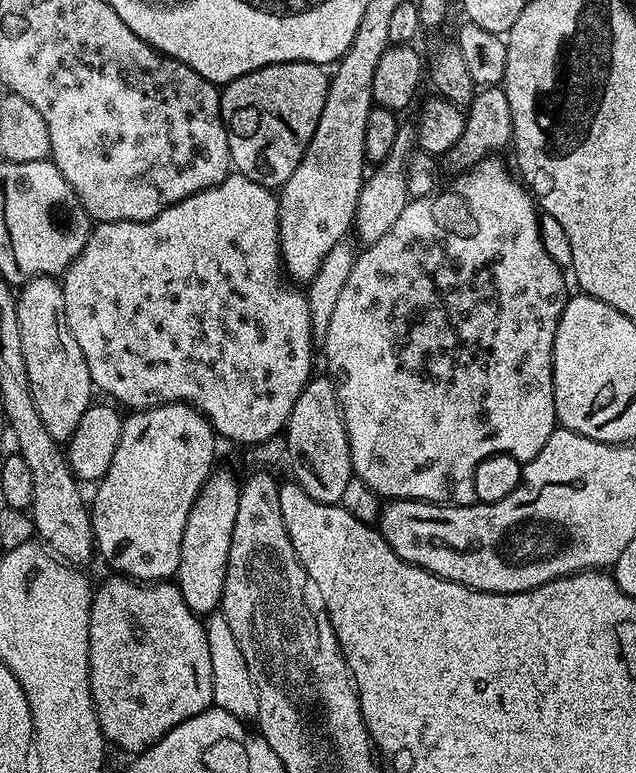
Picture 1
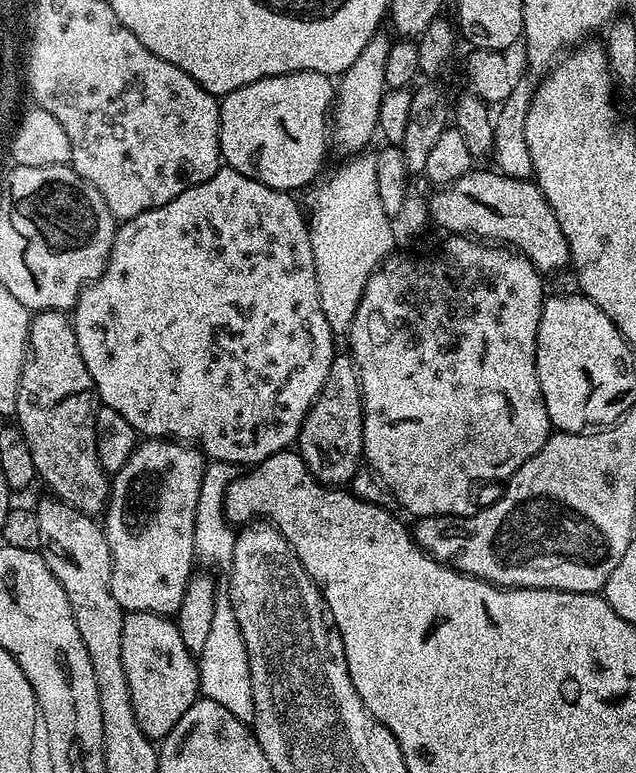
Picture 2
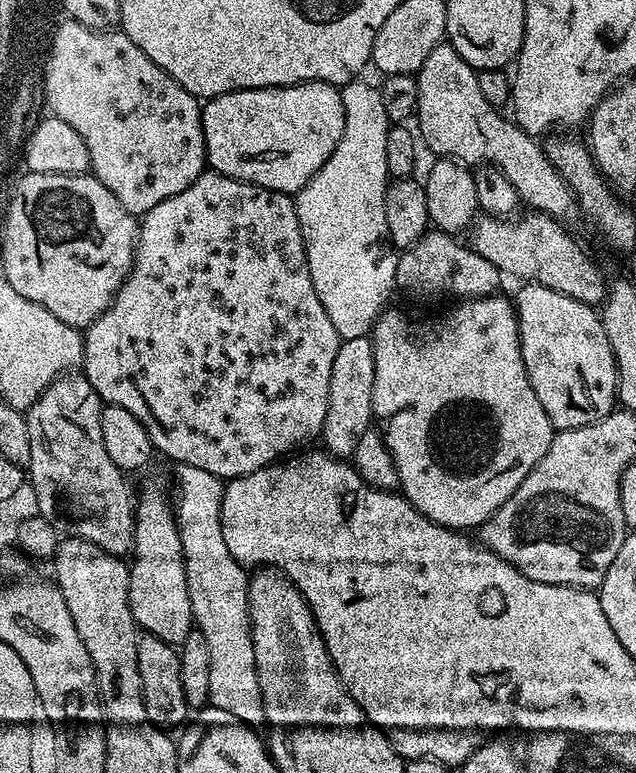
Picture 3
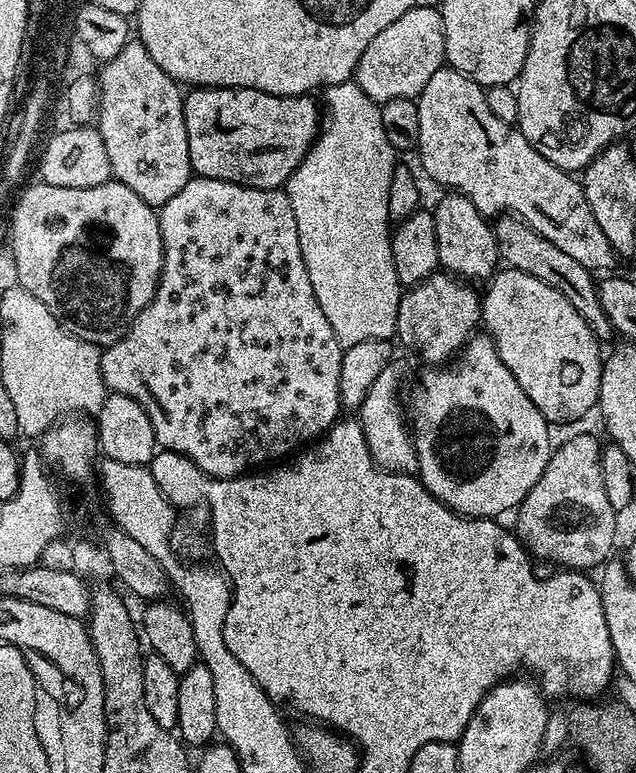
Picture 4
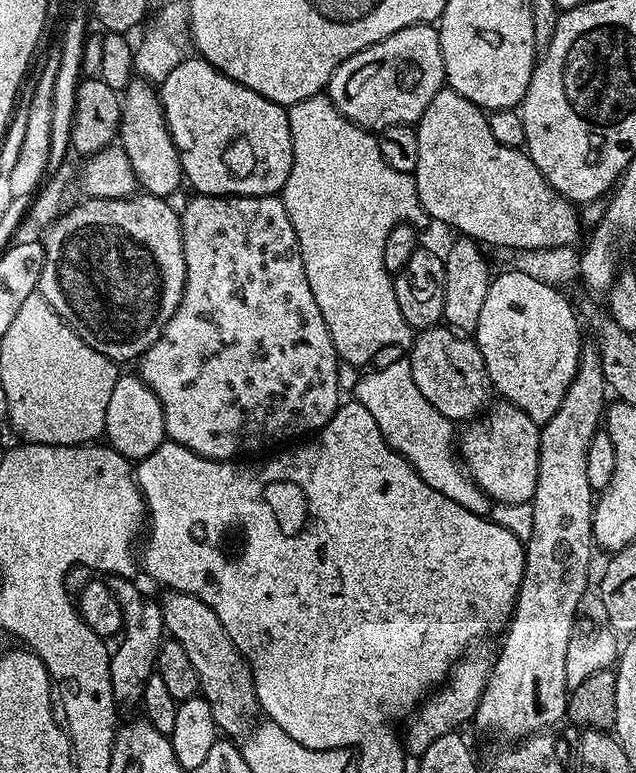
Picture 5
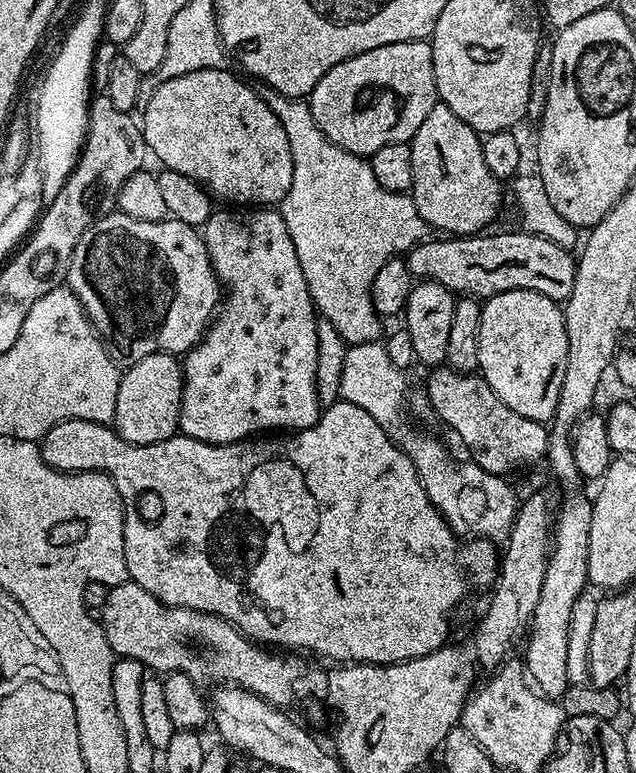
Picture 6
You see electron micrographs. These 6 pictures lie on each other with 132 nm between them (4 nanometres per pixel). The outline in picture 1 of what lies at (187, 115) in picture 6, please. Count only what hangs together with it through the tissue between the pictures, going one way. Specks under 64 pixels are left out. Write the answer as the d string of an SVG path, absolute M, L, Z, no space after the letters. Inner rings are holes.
M291 60L288 64L271 64L265 68L254 70L250 74L240 76L232 80L229 84L223 85L220 93L220 117L224 120L224 127L228 130L228 145L230 146L230 158L232 159L231 167L237 173L254 182L258 182L263 188L273 190L279 189L294 174L298 162L304 156L304 150L308 147L311 136L316 130L316 124L319 122L319 116L323 113L324 99L327 98L329 77L324 76L325 69L318 64L307 64L304 60Z

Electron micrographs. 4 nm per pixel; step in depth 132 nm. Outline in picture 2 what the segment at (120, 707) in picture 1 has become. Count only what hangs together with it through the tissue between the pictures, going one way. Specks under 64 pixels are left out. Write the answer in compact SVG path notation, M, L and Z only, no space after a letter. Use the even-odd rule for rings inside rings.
M149 612L127 613L122 622L122 666L126 670L130 702L138 726L142 726L149 740L163 740L174 726L178 726L178 718L182 718L200 696L200 666L193 652L186 650L186 642L182 642L182 634L178 634L175 619Z

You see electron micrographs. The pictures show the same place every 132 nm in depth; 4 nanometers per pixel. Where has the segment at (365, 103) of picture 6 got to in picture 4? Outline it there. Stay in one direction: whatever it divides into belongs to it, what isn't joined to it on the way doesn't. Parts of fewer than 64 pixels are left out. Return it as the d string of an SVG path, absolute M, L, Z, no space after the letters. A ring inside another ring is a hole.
M439 7L406 10L366 46L356 67L356 84L378 105L394 98L415 98L430 82L434 70L445 67L444 20Z

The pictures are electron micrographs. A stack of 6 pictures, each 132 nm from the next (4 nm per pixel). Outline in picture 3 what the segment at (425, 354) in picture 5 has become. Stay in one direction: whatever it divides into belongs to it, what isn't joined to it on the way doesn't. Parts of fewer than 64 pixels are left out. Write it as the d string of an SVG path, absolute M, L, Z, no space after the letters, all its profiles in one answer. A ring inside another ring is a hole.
M429 230L414 246L403 249L396 258L396 288L399 291L413 292L416 296L456 296L452 298L475 298L491 296L502 280L502 273L486 258L482 258L467 243L459 244L457 237L450 232Z

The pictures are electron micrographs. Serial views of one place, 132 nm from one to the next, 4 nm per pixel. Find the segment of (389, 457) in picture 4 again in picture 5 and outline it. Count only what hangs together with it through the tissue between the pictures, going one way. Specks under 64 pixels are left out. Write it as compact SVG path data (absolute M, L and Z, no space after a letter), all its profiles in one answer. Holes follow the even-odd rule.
M406 358L393 362L390 366L373 367L356 384L355 403L366 406L374 422L378 422L378 430L382 430L382 438L426 482L426 486L434 486L438 494L446 494L458 506L466 506L470 514L491 517L494 501L472 481L463 463L458 459L458 448L454 443L454 424L447 420L430 402L418 385L414 383L414 370L410 370L410 362Z

